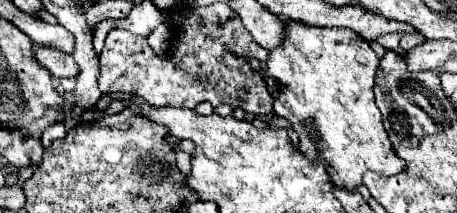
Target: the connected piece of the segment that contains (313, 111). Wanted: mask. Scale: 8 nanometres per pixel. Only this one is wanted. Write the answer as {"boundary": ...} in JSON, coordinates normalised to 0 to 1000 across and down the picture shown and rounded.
{"boundary":[[[621,89],[621,183],[604,230],[586,239],[582,333],[565,315],[565,277],[547,277],[547,296],[556,333],[582,362],[600,465],[600,531],[635,568],[652,624],[656,700],[678,746],[700,746],[740,878],[779,887],[801,803],[832,822],[884,803],[884,756],[853,690],[814,446],[827,268],[805,192],[770,136],[687,127]]]}

